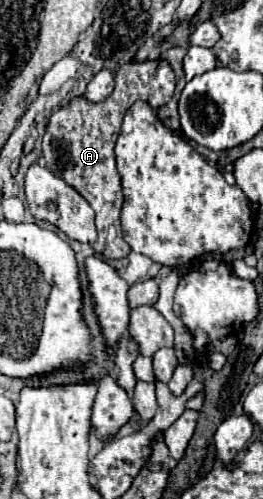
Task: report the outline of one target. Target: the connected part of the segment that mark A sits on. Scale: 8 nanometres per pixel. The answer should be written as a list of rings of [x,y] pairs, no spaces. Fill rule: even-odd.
[[[161,58],[145,62],[131,60],[117,70],[115,78],[115,90],[103,102],[89,102],[85,96],[77,96],[71,98],[67,106],[53,112],[47,124],[47,132],[43,136],[43,158],[47,170],[51,170],[55,176],[61,176],[95,210],[95,226],[99,238],[93,248],[103,258],[125,258],[131,250],[121,236],[119,214],[123,204],[123,192],[113,156],[121,120],[133,102],[143,100],[153,108],[159,108],[171,100],[175,90],[175,74],[169,62]]]

